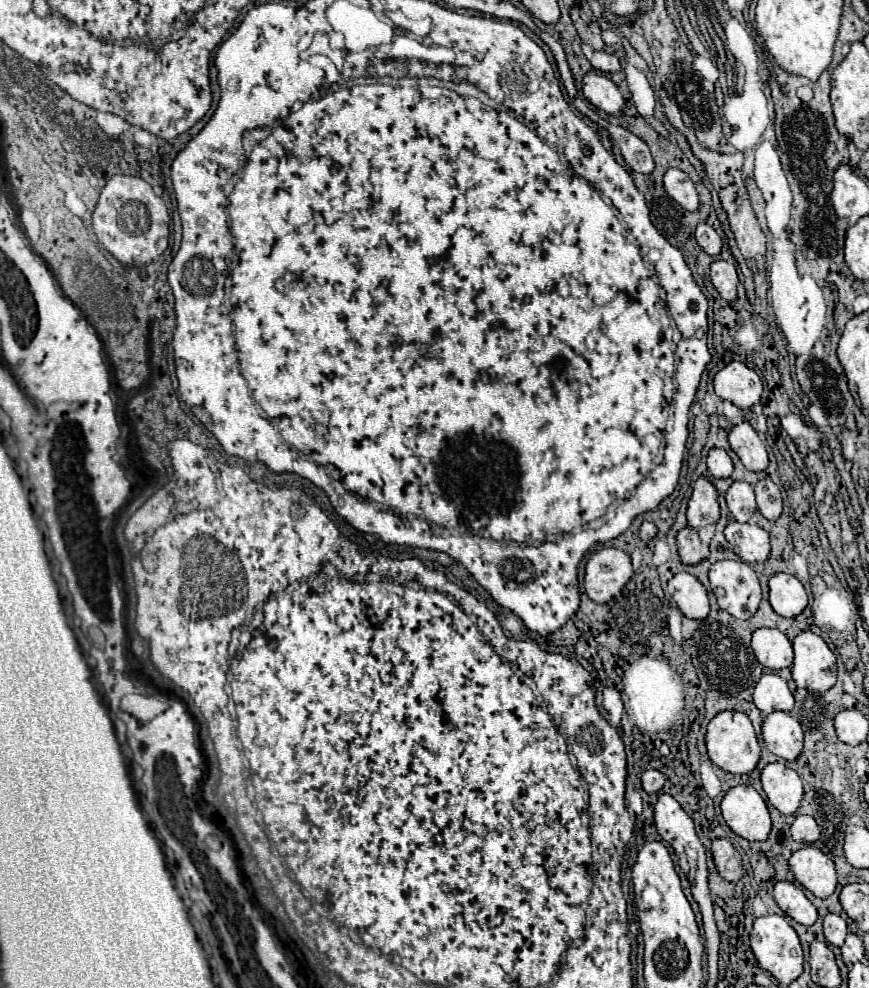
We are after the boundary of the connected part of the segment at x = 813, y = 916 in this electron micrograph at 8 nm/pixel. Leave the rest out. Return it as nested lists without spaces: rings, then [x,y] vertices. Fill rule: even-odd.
[[[777,882],[773,890],[773,898],[777,906],[791,916],[795,922],[803,926],[811,926],[817,920],[817,908],[811,904],[811,900],[805,896],[805,892],[795,886],[793,882]]]

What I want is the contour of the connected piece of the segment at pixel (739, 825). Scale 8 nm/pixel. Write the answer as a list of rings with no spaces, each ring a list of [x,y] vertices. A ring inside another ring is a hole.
[[[753,786],[731,788],[721,800],[721,814],[727,826],[745,840],[763,842],[771,832],[767,802]]]

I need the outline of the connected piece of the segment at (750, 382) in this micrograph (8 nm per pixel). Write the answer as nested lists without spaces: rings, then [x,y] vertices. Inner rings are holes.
[[[731,362],[715,376],[715,394],[723,400],[733,402],[741,410],[751,408],[761,400],[763,382],[755,370],[747,368],[743,362]]]

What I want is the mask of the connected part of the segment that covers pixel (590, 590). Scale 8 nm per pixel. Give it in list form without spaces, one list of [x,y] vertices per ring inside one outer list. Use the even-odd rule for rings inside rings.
[[[603,548],[595,552],[585,568],[585,592],[593,602],[605,604],[621,594],[633,578],[629,554],[619,548]]]

